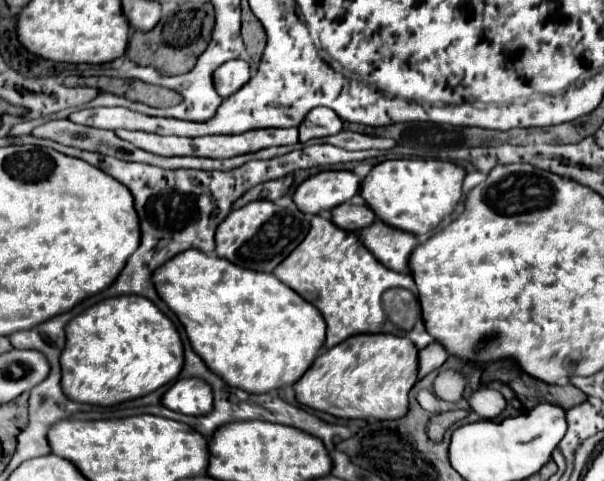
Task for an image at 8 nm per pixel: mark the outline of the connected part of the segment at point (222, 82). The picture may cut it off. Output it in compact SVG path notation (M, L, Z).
M230 60L224 62L222 66L218 66L212 74L214 80L214 88L222 98L232 96L234 92L238 92L248 80L250 80L250 68L248 62L244 60Z

